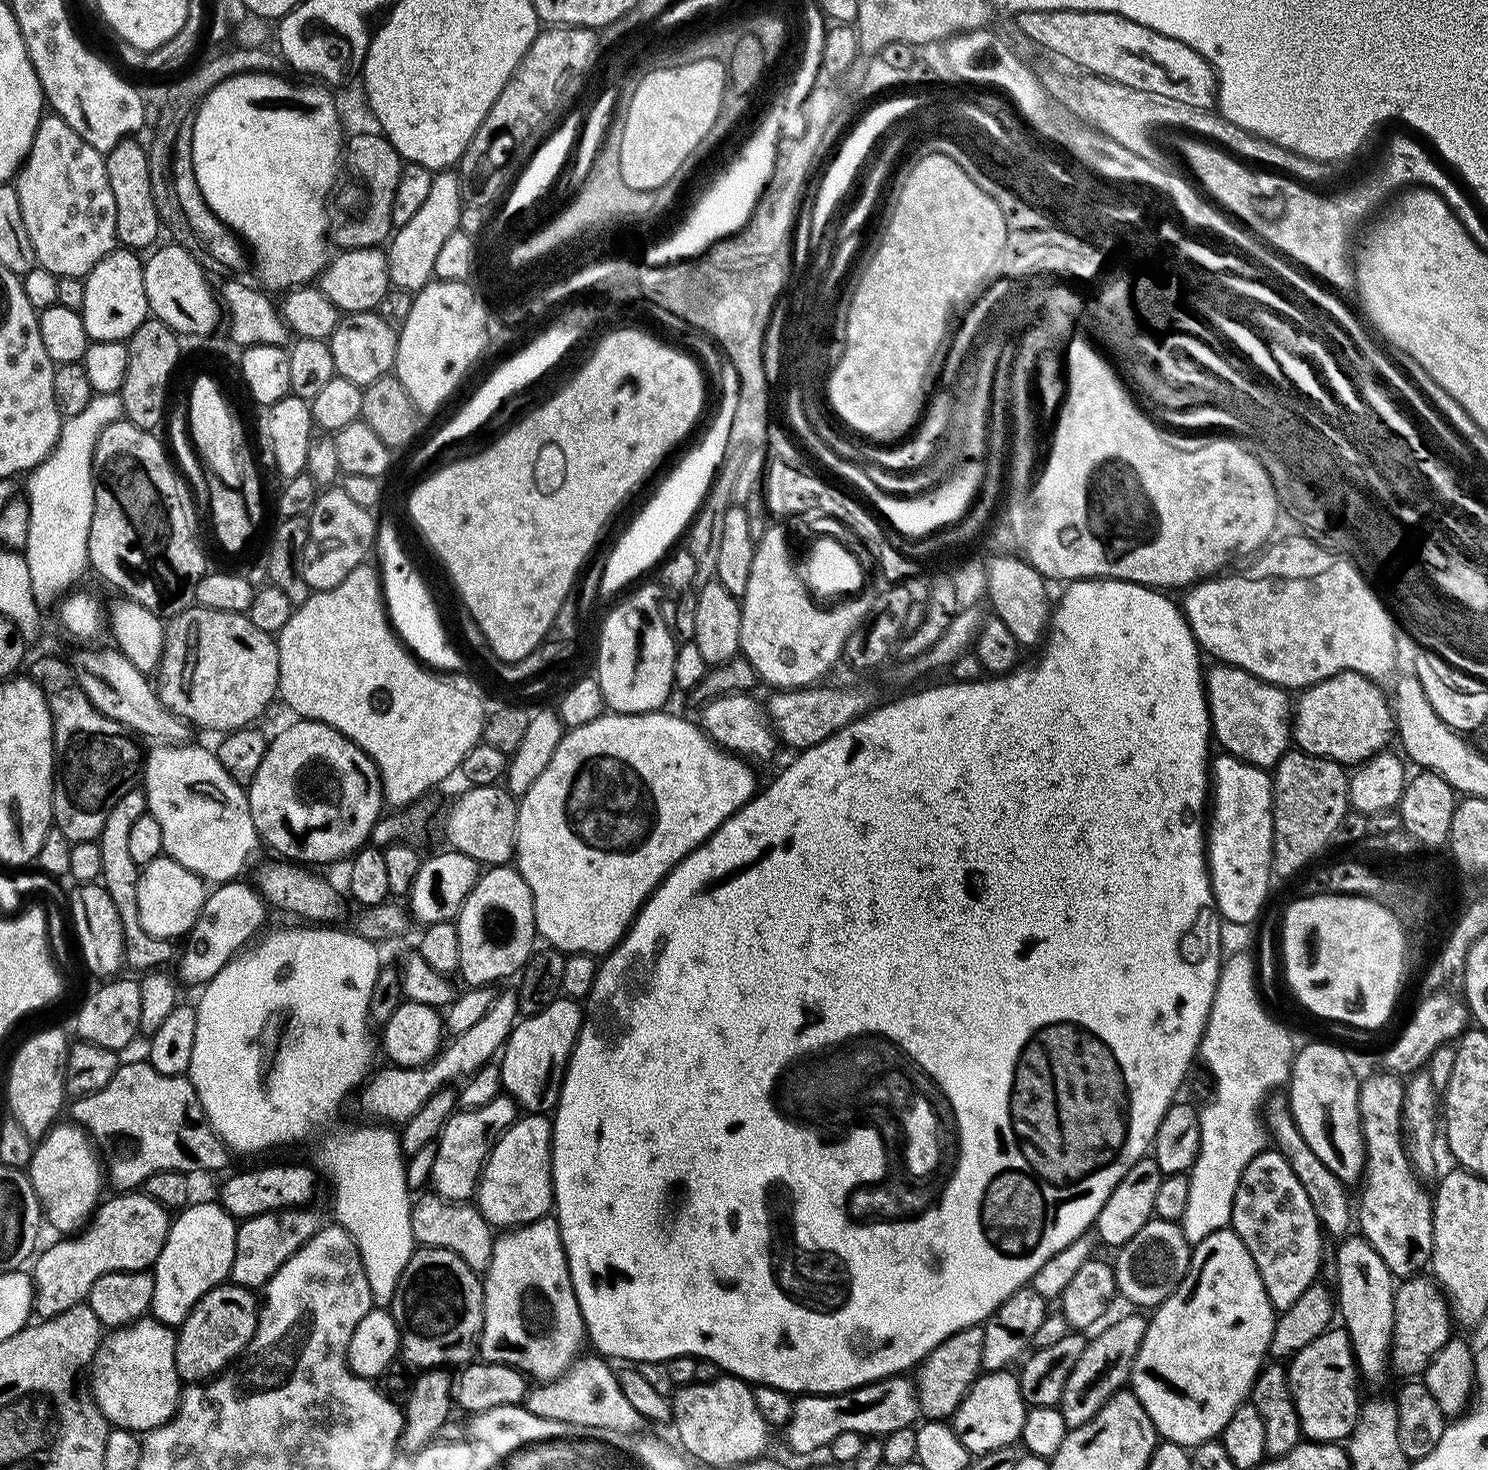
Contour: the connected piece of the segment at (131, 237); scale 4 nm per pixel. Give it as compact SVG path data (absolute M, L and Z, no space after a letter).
M129 138L118 142L118 146L114 146L114 150L106 153L104 158L106 178L110 178L110 190L114 193L116 239L129 250L148 247L151 249L157 243L156 235L161 235L162 232L158 210L154 206L154 198L150 195L148 150L138 141L139 139Z

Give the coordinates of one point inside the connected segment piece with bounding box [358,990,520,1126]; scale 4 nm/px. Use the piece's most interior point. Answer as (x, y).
(395, 1094)

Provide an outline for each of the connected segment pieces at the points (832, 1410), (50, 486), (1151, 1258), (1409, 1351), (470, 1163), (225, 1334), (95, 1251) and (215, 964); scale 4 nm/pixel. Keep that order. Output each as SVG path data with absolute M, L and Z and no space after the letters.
M904 1374L888 1376L848 1392L801 1395L793 1403L790 1422L782 1429L785 1442L796 1452L816 1452L819 1448L827 1449L832 1445L838 1434L883 1438L894 1430L913 1427L917 1423L916 1416L921 1415L922 1396L917 1381L908 1378Z
M95 393L80 413L63 417L60 437L54 450L40 465L27 473L30 538L26 559L32 595L39 603L40 600L44 604L51 600L59 601L73 587L71 584L84 571L89 571L88 531L90 518L94 514L92 459L102 430L121 419L123 414L122 398L117 393Z
M1155 1218L1148 1220L1115 1253L1116 1260L1113 1259L1112 1265L1117 1293L1134 1304L1154 1310L1180 1285L1192 1261L1192 1249L1193 1245L1189 1244L1179 1223Z
M1417 1274L1401 1279L1394 1291L1394 1330L1392 1331L1393 1349L1391 1363L1404 1378L1416 1378L1428 1371L1433 1357L1442 1351L1453 1339L1454 1321L1447 1296L1440 1290L1435 1279Z
M499 1095L477 1108L453 1112L452 1117L444 1123L444 1129L440 1131L434 1144L437 1153L430 1175L431 1191L443 1200L464 1202L473 1195L480 1172L484 1169L484 1161L487 1160L493 1144L518 1119L518 1105L508 1095Z
M225 1282L209 1290L176 1332L176 1363L181 1377L188 1382L207 1382L231 1369L248 1351L257 1315L258 1296L253 1289Z
M124 1190L116 1195L120 1196L105 1199L97 1207L83 1231L71 1238L60 1238L57 1244L50 1245L35 1257L36 1265L30 1268L30 1275L36 1289L34 1312L37 1317L57 1316L62 1310L70 1310L70 1306L85 1303L90 1286L106 1274L143 1272L155 1265L166 1242L169 1209L163 1208L143 1190Z
M225 882L213 887L205 895L204 905L183 941L184 949L179 949L181 981L203 986L214 978L226 965L253 939L252 935L264 924L264 908L266 902L262 896L248 883Z

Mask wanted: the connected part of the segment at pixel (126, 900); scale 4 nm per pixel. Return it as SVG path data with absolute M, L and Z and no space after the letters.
M133 790L122 794L122 798L118 798L118 802L114 806L114 810L110 810L110 814L106 814L106 822L102 826L98 843L100 853L102 854L102 870L100 871L100 880L104 889L110 894L110 902L114 902L114 906L118 910L118 918L120 919L120 930L124 933L124 947L122 949L122 960L125 965L128 964L132 968L137 968L137 973L143 974L149 970L159 969L168 959L173 959L173 945L166 940L155 940L154 937L148 936L146 930L142 930L142 922L138 918L138 882L140 881L141 865L134 862L133 856L130 855L129 835L130 829L134 827L134 822L138 822L138 818L142 818L148 811L148 803L144 797L143 791Z

